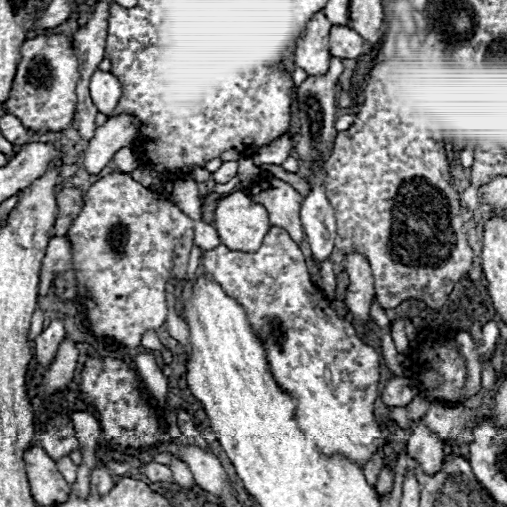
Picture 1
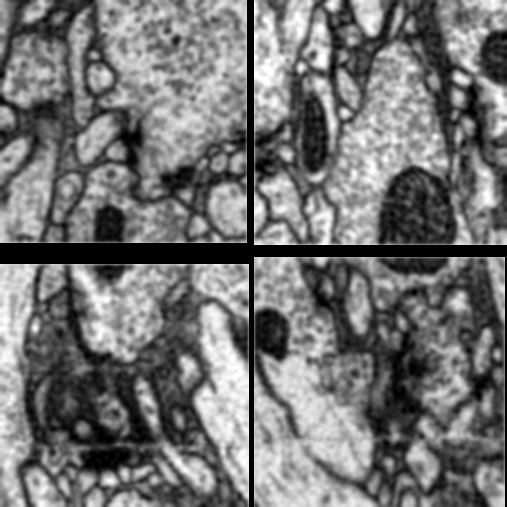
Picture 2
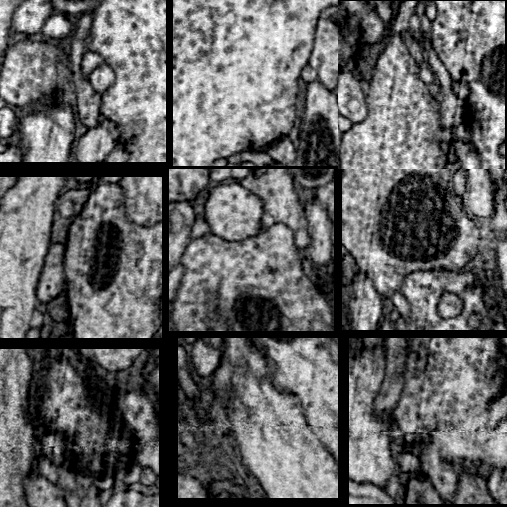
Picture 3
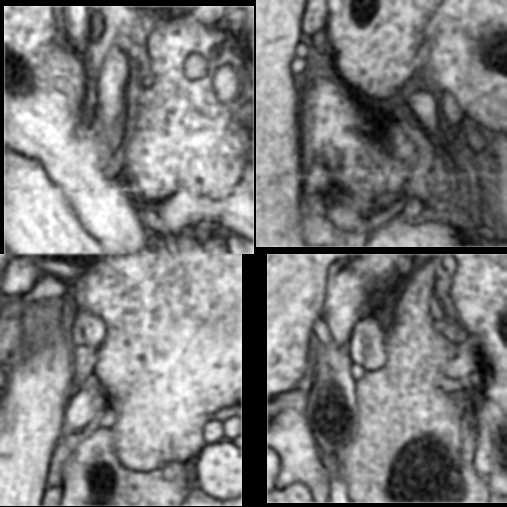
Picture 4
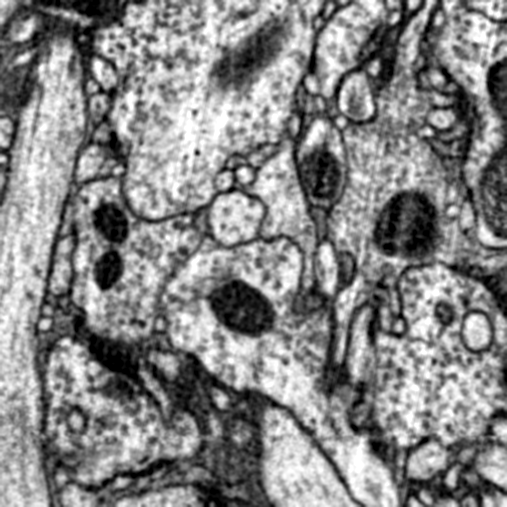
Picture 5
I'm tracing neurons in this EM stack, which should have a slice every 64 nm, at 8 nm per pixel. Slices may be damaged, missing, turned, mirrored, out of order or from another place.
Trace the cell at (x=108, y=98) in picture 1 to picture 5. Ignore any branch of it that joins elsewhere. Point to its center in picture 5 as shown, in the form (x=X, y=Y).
(x=103, y=72)

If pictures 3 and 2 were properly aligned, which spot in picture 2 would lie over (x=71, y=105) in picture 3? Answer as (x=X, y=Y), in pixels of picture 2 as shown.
(x=68, y=102)

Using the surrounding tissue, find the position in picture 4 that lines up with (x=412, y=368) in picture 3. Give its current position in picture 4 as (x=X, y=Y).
(x=151, y=124)

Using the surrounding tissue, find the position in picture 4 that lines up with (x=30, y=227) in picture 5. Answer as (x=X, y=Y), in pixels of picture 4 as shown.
(x=18, y=479)

